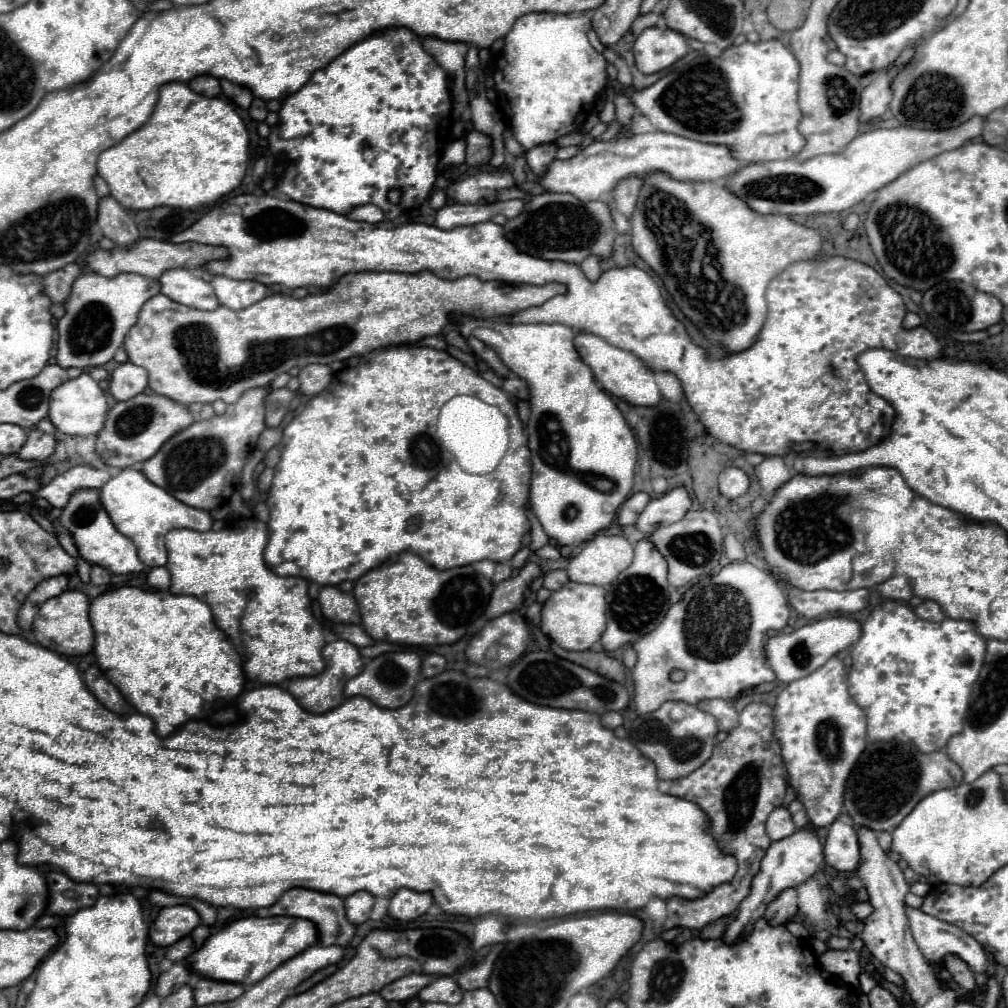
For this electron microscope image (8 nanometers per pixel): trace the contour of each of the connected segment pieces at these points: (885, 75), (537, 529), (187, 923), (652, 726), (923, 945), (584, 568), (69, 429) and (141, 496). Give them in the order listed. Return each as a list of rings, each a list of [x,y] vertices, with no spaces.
[[[900,68],[890,70],[890,72],[878,72],[874,82],[862,90],[862,94],[860,94],[860,122],[872,122],[886,112],[886,108],[892,100],[890,80],[898,70]]]
[[[528,506],[526,510],[528,510],[528,520],[530,520],[530,526],[532,526],[532,530],[530,530],[530,548],[532,548],[532,550],[536,550],[536,548],[542,548],[542,546],[548,542],[548,536],[546,536],[546,532],[542,530],[542,526],[540,526],[538,518],[532,514],[530,506]]]
[[[166,906],[156,916],[150,928],[150,942],[156,946],[170,946],[188,936],[200,924],[200,916],[190,906]]]
[[[664,702],[658,710],[638,716],[632,722],[630,738],[634,746],[656,764],[660,780],[676,780],[688,776],[712,756],[716,734],[718,724],[712,714],[688,702]]]
[[[906,906],[906,916],[910,920],[910,930],[912,930],[912,936],[920,948],[920,952],[924,954],[924,958],[928,962],[942,962],[946,954],[956,954],[960,956],[974,972],[986,972],[986,966],[988,966],[988,956],[984,952],[984,948],[976,942],[974,936],[966,934],[964,930],[960,930],[958,926],[950,924],[950,922],[944,922],[944,920],[938,920],[930,914],[924,914],[920,908],[908,908]]]
[[[596,534],[574,558],[566,572],[572,582],[608,586],[632,562],[634,548],[624,536]]]
[[[88,372],[80,374],[74,380],[66,380],[54,394],[50,394],[50,422],[56,426],[58,432],[68,436],[94,436],[102,430],[104,420],[108,414],[108,400],[98,382],[92,380]]]
[[[124,468],[120,474],[112,476],[112,478],[104,484],[104,488],[100,488],[100,492],[102,492],[102,490],[104,490],[104,494],[100,494],[100,496],[104,496],[104,498],[102,498],[104,510],[110,514],[110,520],[114,522],[116,530],[122,532],[122,534],[126,534],[126,536],[136,544],[136,548],[138,548],[138,558],[140,558],[148,568],[152,568],[152,566],[164,566],[164,564],[166,564],[164,536],[166,536],[170,530],[174,530],[174,528],[210,530],[210,528],[212,528],[212,518],[210,518],[210,514],[208,514],[206,510],[198,510],[198,508],[186,506],[184,502],[180,502],[180,500],[176,500],[174,496],[170,496],[164,488],[160,488],[160,486],[152,484],[150,480],[146,480],[146,476],[144,476],[140,470],[136,470],[136,468]]]

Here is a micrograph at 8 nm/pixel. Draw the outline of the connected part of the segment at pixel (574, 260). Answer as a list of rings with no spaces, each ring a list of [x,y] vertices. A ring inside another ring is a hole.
[[[552,192],[534,196],[520,216],[506,222],[504,232],[506,238],[512,240],[522,252],[570,264],[580,264],[590,254],[596,254],[598,258],[608,258],[612,254],[612,244],[616,238],[610,208],[606,202],[582,202],[572,194]]]

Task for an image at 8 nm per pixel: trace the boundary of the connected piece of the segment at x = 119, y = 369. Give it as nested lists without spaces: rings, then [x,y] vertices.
[[[132,362],[118,364],[110,376],[110,394],[116,400],[134,398],[134,396],[142,394],[146,386],[148,386],[146,370]]]

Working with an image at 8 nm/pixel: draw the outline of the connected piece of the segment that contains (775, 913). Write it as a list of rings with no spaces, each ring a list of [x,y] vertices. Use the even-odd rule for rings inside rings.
[[[794,888],[784,890],[768,908],[764,914],[764,920],[768,920],[770,926],[782,926],[790,922],[798,912],[798,894]]]

